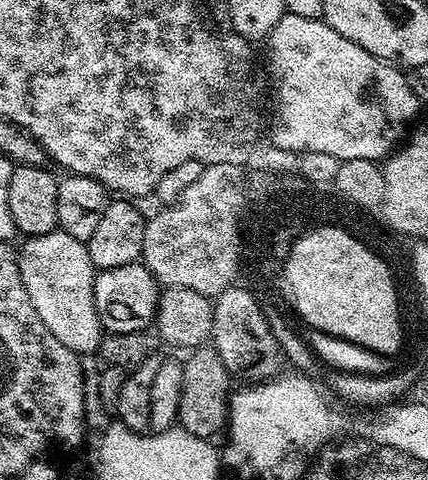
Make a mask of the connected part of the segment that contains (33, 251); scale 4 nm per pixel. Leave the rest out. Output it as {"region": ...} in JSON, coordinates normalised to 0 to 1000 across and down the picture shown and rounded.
{"region":[[[138,475],[58,494],[54,502],[42,513],[51,592],[61,592],[61,617],[70,617],[79,650],[89,650],[98,675],[154,725],[189,742],[222,740],[238,702],[234,660],[220,642],[220,583],[229,565],[210,542],[203,510]]]}

